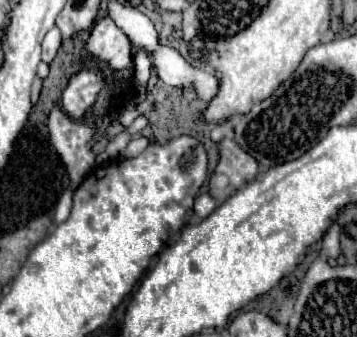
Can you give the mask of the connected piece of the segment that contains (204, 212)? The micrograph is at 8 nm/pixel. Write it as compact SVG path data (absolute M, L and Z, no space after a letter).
M200 194L194 202L194 212L198 218L206 218L216 208L216 200L210 194Z

